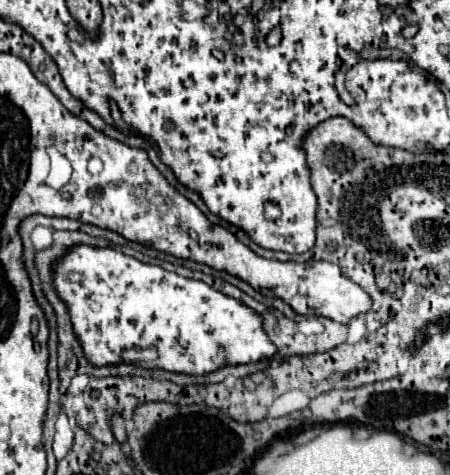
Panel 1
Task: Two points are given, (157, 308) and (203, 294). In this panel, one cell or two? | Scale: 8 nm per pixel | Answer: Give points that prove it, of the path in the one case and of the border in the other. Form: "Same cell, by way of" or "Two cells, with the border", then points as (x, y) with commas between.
Same cell, by way of (166, 301)

